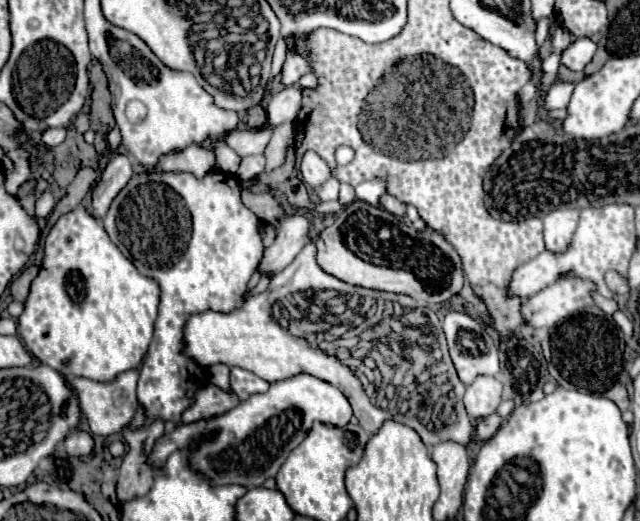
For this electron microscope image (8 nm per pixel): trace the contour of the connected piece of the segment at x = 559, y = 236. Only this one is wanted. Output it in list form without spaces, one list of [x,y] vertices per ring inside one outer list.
[[[558,209],[544,219],[544,243],[550,253],[564,253],[574,237],[578,225],[578,209]]]

